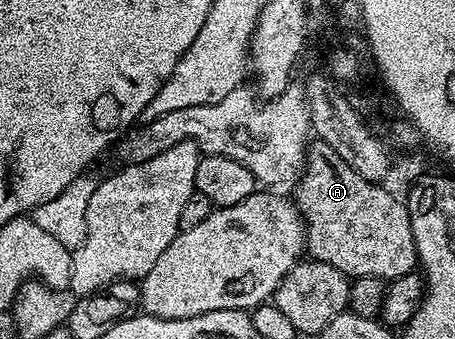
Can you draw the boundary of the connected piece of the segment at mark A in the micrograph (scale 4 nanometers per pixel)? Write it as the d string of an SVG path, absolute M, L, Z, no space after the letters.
M312 143L307 150L307 163L303 165L302 175L294 185L293 193L295 206L303 216L303 227L307 229L306 251L314 259L341 270L349 278L376 276L390 282L416 271L419 255L413 242L409 210L400 197L398 200L385 187L382 183L367 181L327 144Z

